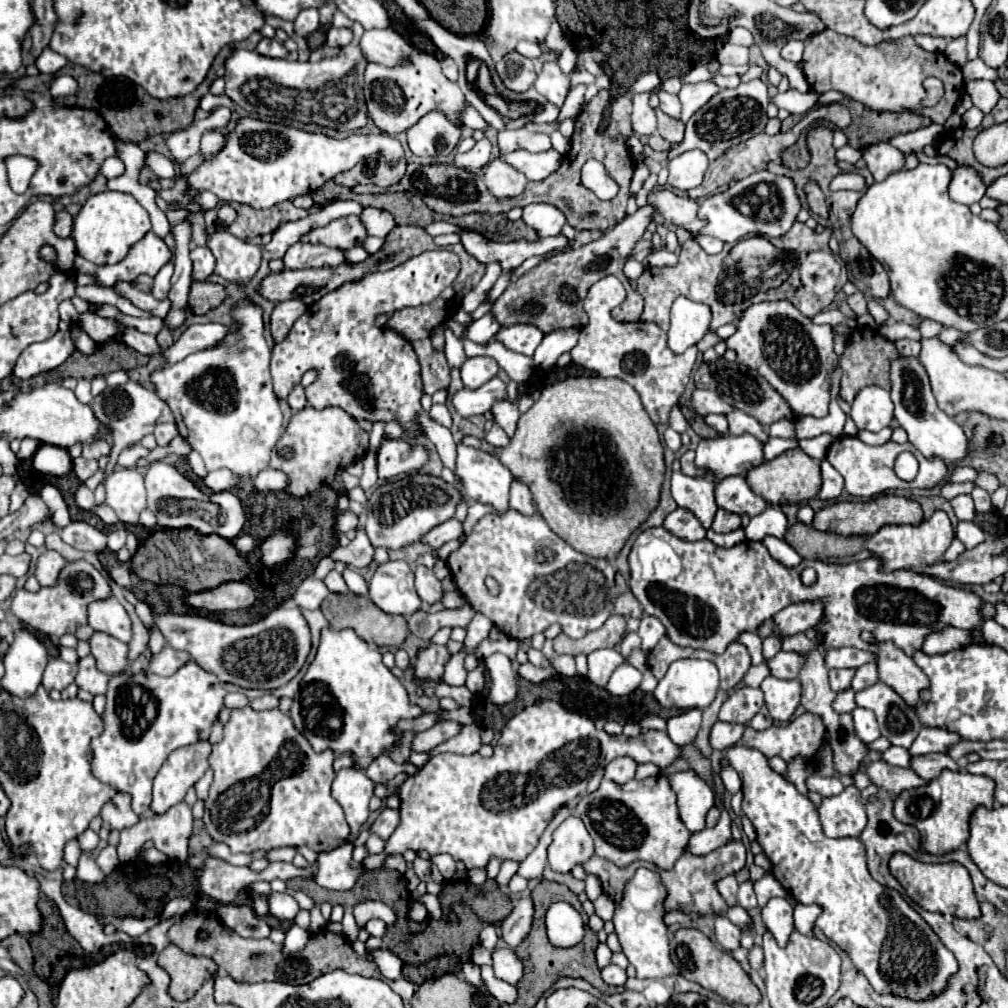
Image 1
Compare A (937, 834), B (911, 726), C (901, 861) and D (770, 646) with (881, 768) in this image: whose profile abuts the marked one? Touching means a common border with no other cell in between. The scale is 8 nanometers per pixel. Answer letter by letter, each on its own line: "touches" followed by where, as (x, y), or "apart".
A: touches (913, 788)
B: apart
C: apart
D: apart

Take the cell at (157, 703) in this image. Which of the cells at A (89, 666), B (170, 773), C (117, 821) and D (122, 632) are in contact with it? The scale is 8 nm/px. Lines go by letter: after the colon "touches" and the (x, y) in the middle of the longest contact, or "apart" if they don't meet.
A: touches (107, 685)
B: touches (164, 763)
C: touches (130, 803)
D: apart

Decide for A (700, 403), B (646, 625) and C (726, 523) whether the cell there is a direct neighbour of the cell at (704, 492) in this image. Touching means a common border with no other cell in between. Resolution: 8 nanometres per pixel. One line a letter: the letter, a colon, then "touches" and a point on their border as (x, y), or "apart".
A: apart
B: apart
C: touches (713, 517)

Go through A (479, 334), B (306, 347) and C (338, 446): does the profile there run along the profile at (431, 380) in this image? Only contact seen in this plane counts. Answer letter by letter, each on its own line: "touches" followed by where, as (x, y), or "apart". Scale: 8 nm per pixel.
A: apart
B: touches (420, 367)
C: apart

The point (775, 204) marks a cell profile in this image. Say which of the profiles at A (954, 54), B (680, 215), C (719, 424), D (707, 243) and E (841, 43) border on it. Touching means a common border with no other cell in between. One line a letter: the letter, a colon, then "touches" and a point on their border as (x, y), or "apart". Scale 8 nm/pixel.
A: apart
B: touches (700, 218)
C: apart
D: touches (715, 237)
E: apart

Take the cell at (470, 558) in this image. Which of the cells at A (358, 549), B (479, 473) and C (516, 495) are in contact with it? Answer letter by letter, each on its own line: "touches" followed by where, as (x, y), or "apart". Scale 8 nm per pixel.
A: apart
B: touches (502, 513)
C: touches (522, 513)

